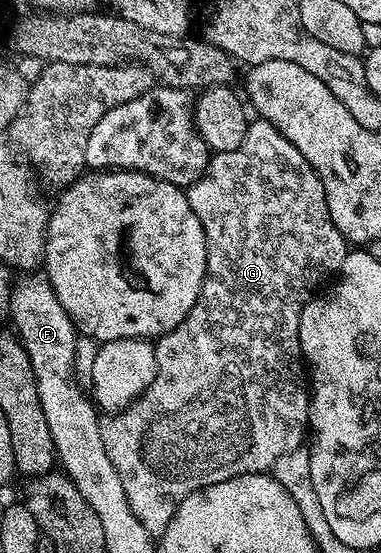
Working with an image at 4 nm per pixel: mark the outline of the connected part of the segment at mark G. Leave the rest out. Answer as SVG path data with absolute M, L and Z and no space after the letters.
M255 118L253 122L249 124L246 137L243 139L238 149L217 152L217 154L211 158L210 164L206 167L206 171L190 187L185 188L185 192L188 201L192 205L192 209L196 213L196 217L200 217L200 225L206 234L206 280L202 283L196 305L192 305L188 317L184 321L180 321L180 325L176 325L176 329L172 329L167 335L163 335L157 340L154 352L156 353L158 371L155 373L154 379L150 382L150 388L148 388L141 397L135 399L130 406L122 408L122 410L117 413L107 414L105 418L101 420L102 440L104 441L104 449L108 453L108 461L112 461L112 465L116 469L116 473L124 485L124 493L128 497L128 505L132 509L132 513L140 521L140 525L144 525L144 529L146 529L152 537L160 537L166 532L166 526L170 524L170 518L176 513L176 509L192 493L203 491L208 485L216 485L220 481L228 481L237 475L261 475L269 472L276 465L278 458L284 457L284 453L292 453L292 449L303 446L304 439L302 439L302 434L307 434L310 421L310 396L308 394L308 375L304 370L303 360L300 358L302 354L302 346L300 345L300 337L298 336L300 333L300 317L302 316L304 305L310 302L312 298L310 286L312 286L313 283L320 282L322 275L332 274L331 276L333 276L335 273L341 272L342 262L348 253L348 241L340 233L340 229L336 229L336 225L332 221L330 210L328 209L328 201L326 200L326 190L320 181L320 177L312 169L312 165L308 165L304 153L300 153L300 149L296 144L284 138L283 135L264 118Z

